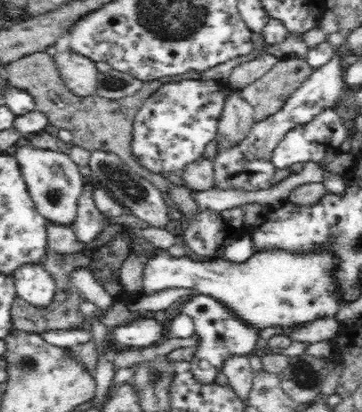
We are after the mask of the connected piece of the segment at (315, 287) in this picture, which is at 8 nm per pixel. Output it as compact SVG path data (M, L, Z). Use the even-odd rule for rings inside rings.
M160 251L146 261L142 293L183 287L217 299L219 303L230 308L235 319L242 320L247 328L255 329L258 333L265 328L282 328L285 331L288 329L292 331L292 329L306 327L312 321L320 321L320 319L328 319L328 317L334 319L336 313L340 313L338 307L334 307L334 303L330 303L330 295L326 295L326 291L330 291L330 279L326 279L326 267L330 267L330 259L314 259L314 255L310 255L310 259L290 259L290 255L258 255L258 259L254 259L250 255L246 261L234 263L223 257L207 261L196 261L186 256L174 259Z

